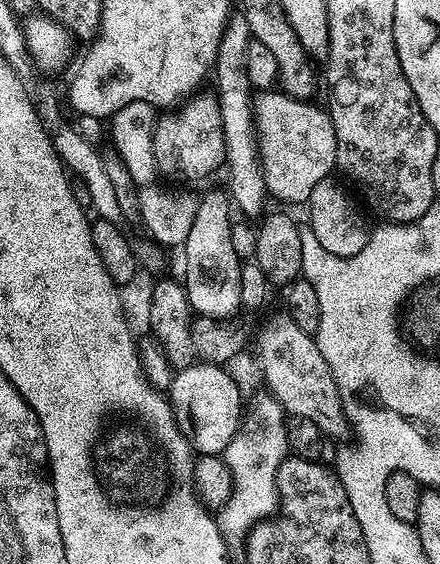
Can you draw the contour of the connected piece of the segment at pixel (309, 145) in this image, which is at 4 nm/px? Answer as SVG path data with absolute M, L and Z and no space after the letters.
M284 90L262 91L253 100L253 119L257 123L258 146L261 148L261 168L264 170L265 190L285 203L304 204L319 181L332 176L337 167L335 125L324 106L316 107L308 98L286 95Z

